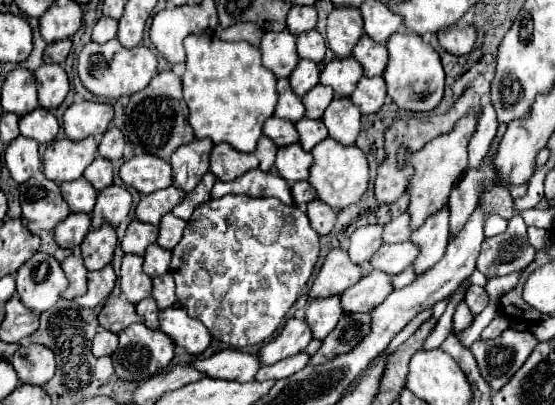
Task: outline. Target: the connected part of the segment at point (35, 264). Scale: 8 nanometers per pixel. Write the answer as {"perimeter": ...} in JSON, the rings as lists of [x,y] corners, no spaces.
{"perimeter":[[[36,253],[16,271],[20,301],[36,313],[54,307],[66,287],[68,279],[60,269],[60,263],[46,253]]]}

